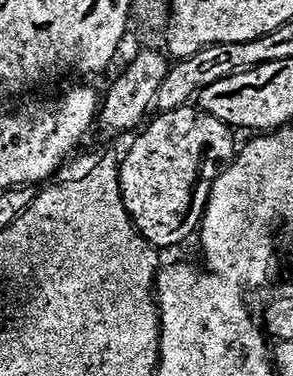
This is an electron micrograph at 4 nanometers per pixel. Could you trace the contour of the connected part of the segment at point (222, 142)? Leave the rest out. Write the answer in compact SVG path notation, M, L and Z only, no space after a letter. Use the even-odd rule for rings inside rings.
M176 109L166 110L156 114L156 118L149 124L148 129L141 134L128 148L123 160L119 161L117 167L117 176L119 178L119 190L120 197L122 198L123 208L128 211L129 218L132 219L132 225L136 227L137 232L148 244L152 245L157 250L163 250L163 248L172 248L175 244L180 244L188 235L197 231L200 223L201 215L204 211L204 203L208 200L208 191L211 188L212 181L215 179L215 175L218 169L224 165L231 163L236 153L236 145L234 146L233 129L229 125L222 123L218 118L214 118L209 115L202 115L197 109Z

